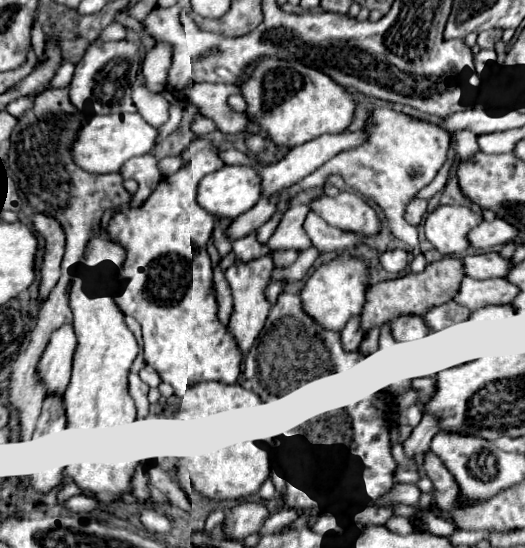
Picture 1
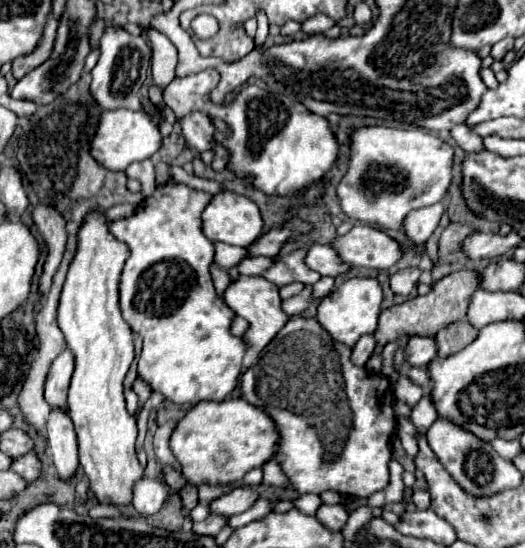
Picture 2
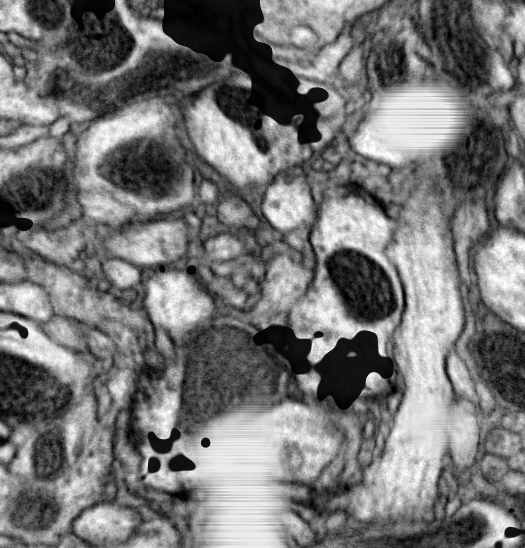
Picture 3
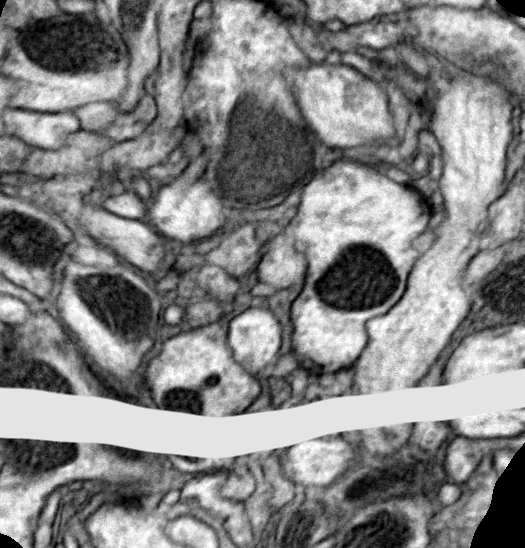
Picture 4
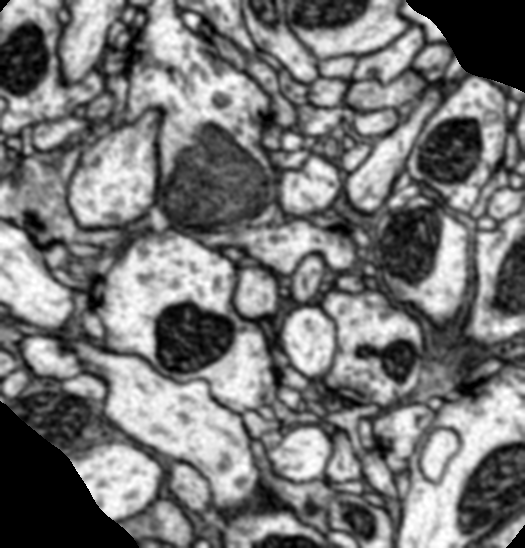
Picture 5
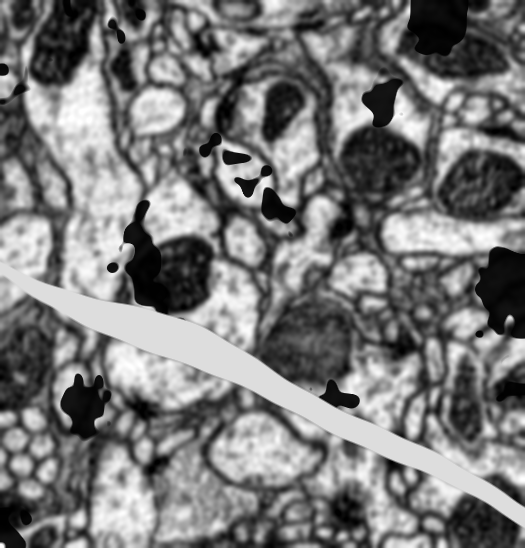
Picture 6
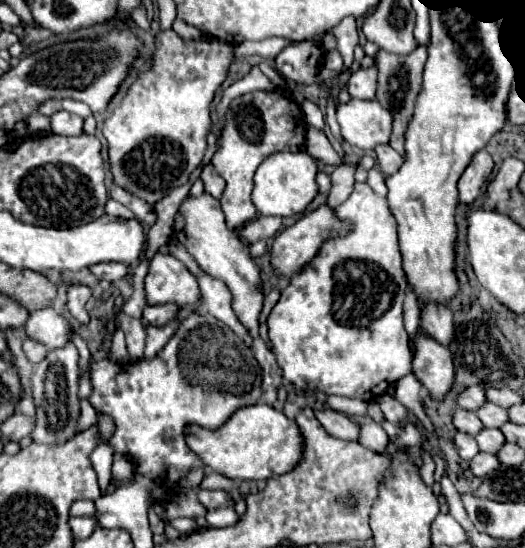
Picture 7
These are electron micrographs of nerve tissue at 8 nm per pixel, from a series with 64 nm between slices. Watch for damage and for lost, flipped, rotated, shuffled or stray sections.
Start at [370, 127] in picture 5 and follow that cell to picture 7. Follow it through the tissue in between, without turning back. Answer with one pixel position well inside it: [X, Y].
[76, 294]

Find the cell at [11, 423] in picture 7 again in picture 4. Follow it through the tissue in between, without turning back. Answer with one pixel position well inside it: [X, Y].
[80, 1]

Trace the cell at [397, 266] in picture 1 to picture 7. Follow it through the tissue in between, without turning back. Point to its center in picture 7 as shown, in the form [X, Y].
[110, 271]

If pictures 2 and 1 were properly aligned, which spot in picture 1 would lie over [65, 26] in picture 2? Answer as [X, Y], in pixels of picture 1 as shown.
[42, 37]

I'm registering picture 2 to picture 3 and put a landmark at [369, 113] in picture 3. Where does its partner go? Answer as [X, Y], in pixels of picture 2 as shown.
[149, 107]

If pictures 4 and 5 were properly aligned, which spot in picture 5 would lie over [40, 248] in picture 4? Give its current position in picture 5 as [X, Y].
[442, 162]

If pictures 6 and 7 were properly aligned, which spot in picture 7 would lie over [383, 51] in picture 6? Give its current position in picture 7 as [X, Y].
[153, 63]

